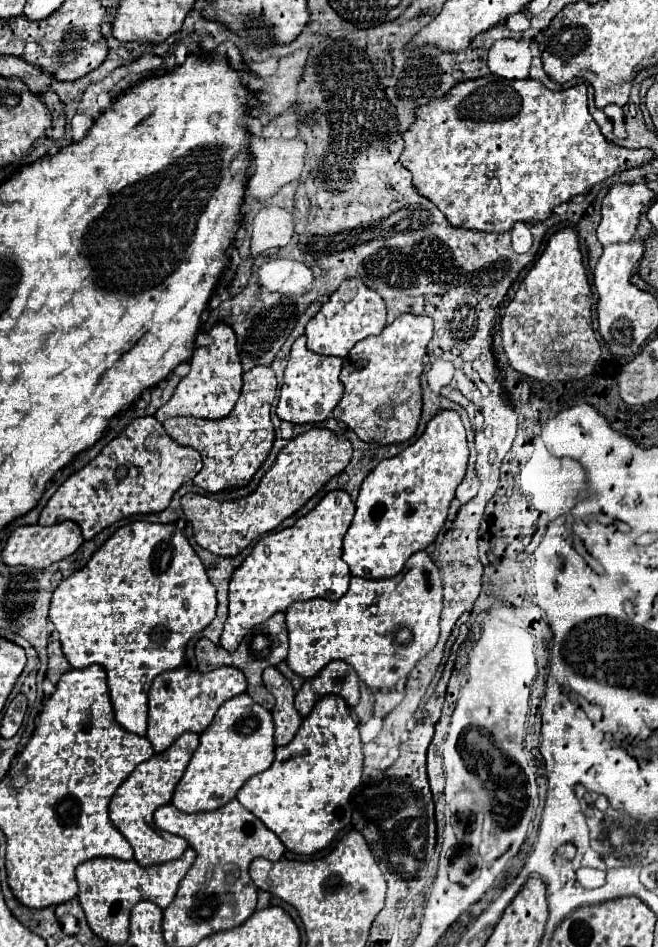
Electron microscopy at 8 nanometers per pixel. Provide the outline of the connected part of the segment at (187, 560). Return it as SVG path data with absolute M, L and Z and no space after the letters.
M128 522L126 526L118 528L116 534L104 542L104 546L90 558L90 562L82 570L74 572L66 580L62 580L62 584L54 590L52 604L50 604L50 622L54 624L54 628L58 632L58 640L62 644L62 652L64 652L66 660L72 664L72 668L84 668L84 666L90 666L90 664L100 664L106 670L116 722L122 728L126 728L128 732L138 734L138 736L146 736L146 722L148 722L148 696L146 694L148 694L148 688L150 688L152 680L160 672L174 670L182 664L184 648L186 648L188 640L194 638L198 632L202 632L212 622L214 614L216 614L216 588L210 584L208 574L206 574L198 554L194 552L190 542L186 540L186 536L174 524L150 524L150 522Z

